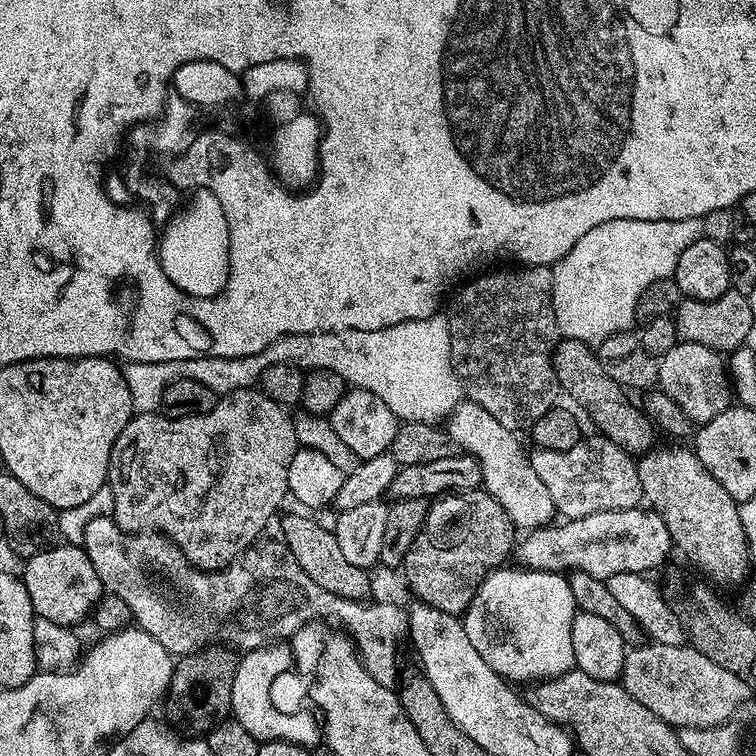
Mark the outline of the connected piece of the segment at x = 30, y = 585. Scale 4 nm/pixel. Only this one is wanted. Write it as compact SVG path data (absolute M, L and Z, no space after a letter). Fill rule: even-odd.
M60 542L57 548L49 546L34 553L33 556L27 557L23 564L22 579L26 586L26 594L30 594L30 602L36 615L46 618L46 622L58 622L58 626L72 628L76 626L79 620L86 619L87 621L100 597L105 594L104 584L98 578L98 570L94 570L94 562L90 562L90 558L84 552L83 547Z

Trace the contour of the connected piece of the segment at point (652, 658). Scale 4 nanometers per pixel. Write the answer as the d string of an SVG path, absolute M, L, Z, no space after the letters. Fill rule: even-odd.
M644 642L629 647L624 654L619 683L623 684L630 698L642 702L646 710L652 710L658 718L662 718L662 722L677 730L718 726L729 720L750 696L750 690L742 678L718 666L718 662L710 662L706 654L687 643L666 646Z

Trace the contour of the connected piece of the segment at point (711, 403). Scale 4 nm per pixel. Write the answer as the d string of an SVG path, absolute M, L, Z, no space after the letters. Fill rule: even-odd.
M678 342L666 355L659 357L659 387L682 408L693 425L699 426L718 418L722 410L733 407L734 393L723 355L694 342Z

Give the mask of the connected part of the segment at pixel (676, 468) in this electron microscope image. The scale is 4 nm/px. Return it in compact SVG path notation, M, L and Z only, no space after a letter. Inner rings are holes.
M653 446L649 452L643 453L636 460L636 469L638 470L638 482L642 482L642 494L646 501L647 507L652 509L661 516L662 521L666 524L667 530L670 532L670 538L673 545L677 549L681 548L706 575L712 580L744 580L748 576L748 568L750 561L748 556L748 544L746 534L743 533L742 518L740 517L740 504L730 494L726 494L726 486L722 486L718 482L718 478L714 478L714 474L710 474L710 470L706 470L706 466L702 466L702 462L696 457L695 451L691 447L688 448L660 448L661 446Z

